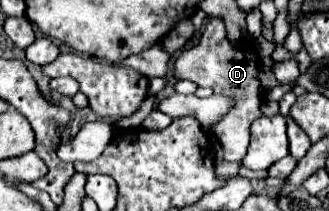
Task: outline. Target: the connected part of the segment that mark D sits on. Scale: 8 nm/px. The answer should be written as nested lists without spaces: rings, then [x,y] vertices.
[[[208,18],[206,28],[202,32],[202,38],[196,46],[190,50],[184,50],[176,62],[174,62],[174,76],[178,80],[190,80],[196,86],[208,86],[214,90],[214,94],[224,94],[234,100],[234,108],[214,124],[212,134],[218,138],[224,150],[224,160],[228,162],[242,162],[248,150],[250,142],[250,124],[262,116],[260,104],[264,102],[264,88],[260,86],[258,72],[260,72],[260,62],[256,54],[244,54],[248,50],[242,50],[242,44],[234,44],[228,38],[226,24],[222,18]]]

